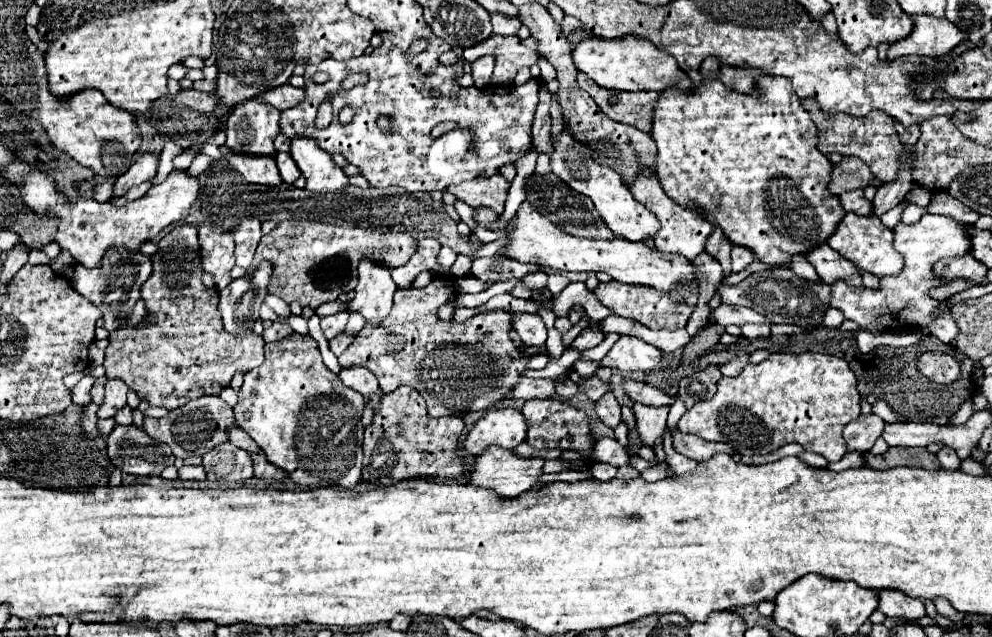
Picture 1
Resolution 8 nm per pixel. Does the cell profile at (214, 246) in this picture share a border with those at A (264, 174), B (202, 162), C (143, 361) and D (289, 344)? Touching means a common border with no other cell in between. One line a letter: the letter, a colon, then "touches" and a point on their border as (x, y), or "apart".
A: apart
B: apart
C: touches (199, 251)
D: apart

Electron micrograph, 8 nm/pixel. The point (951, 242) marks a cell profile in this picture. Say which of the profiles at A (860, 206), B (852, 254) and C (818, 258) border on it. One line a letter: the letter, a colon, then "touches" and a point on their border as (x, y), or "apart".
A: apart
B: touches (900, 254)
C: touches (846, 284)

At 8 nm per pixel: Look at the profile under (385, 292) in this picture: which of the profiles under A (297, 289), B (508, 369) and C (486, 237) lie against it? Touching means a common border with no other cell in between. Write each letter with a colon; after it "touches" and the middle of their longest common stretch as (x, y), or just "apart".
A: touches (373, 263)
B: touches (387, 316)
C: apart

